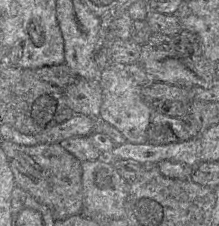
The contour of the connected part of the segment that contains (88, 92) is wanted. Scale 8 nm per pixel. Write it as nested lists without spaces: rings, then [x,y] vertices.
[[[78,79],[64,90],[67,103],[75,114],[84,114],[91,118],[99,117],[103,102],[99,79]]]

